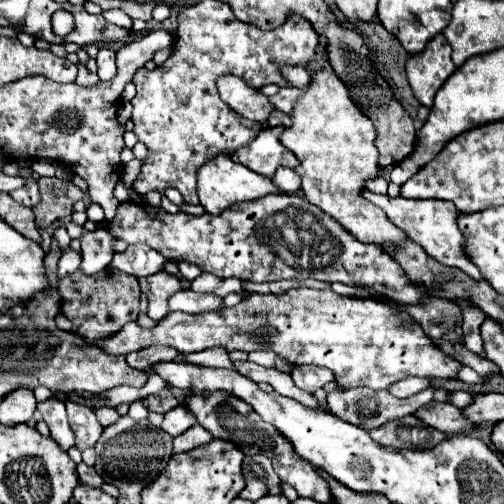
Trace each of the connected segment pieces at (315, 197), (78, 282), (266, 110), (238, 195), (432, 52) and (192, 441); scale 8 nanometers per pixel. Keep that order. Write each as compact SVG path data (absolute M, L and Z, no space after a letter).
M330 65L312 75L308 89L304 89L304 95L290 111L290 119L292 125L284 129L280 139L284 147L300 159L298 175L308 203L320 207L362 243L398 245L406 239L406 233L400 231L380 207L360 195L364 183L380 175L378 149L374 147L376 129L372 121L352 103L348 89Z
M106 269L96 275L84 275L76 271L70 277L58 281L58 293L62 295L62 313L72 321L72 333L96 343L116 335L124 323L136 321L140 307L140 285L134 275L118 269Z
M222 75L216 81L222 101L226 101L242 117L262 123L272 113L272 105L268 97L262 91L248 87L242 79L236 79L234 75Z
M218 155L216 159L210 159L208 163L204 163L204 167L200 167L196 191L198 191L200 205L210 215L220 215L224 209L228 209L228 207L232 207L236 203L242 203L242 201L256 201L256 199L266 197L270 193L278 193L272 179L256 175L248 167L242 167L240 163L234 163L230 159L230 155Z
M438 33L432 41L428 41L424 51L410 55L406 63L406 73L412 91L416 99L426 107L432 107L436 91L456 71L450 53L452 49L448 41L444 39L442 33Z
M194 423L188 431L184 431L184 435L174 437L174 453L190 451L194 447L200 447L200 445L208 443L210 439L212 439L212 435L208 435L208 431L204 427L200 427L198 423Z

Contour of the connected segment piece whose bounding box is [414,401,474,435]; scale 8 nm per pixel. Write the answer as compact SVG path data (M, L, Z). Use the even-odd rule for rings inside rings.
M428 403L426 407L422 407L418 413L414 413L416 417L420 417L424 423L428 423L430 427L440 429L446 435L456 435L456 433L470 433L474 427L468 423L468 419L464 419L462 411L458 407L452 407L450 403Z

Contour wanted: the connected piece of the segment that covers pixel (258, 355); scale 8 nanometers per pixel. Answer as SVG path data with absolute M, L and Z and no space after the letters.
M254 351L254 353L248 355L250 361L258 363L258 365L262 365L262 367L272 367L272 365L274 365L274 357L276 357L276 355L274 355L272 351Z

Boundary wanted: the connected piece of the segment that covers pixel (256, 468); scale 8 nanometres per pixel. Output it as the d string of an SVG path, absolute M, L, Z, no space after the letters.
M250 455L250 457L246 457L244 463L242 463L242 471L244 471L246 487L240 493L240 497L250 499L250 501L258 501L274 485L280 483L280 479L274 473L272 463L270 463L270 459L266 455Z

